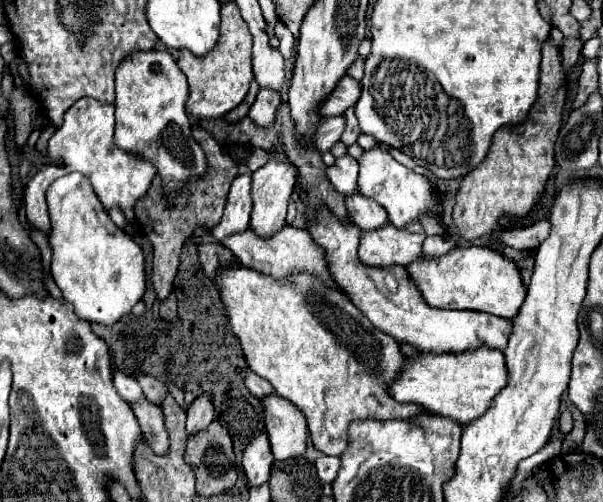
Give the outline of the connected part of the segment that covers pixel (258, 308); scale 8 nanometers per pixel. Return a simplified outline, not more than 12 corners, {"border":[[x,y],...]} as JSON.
{"border":[[235,264],[219,290],[249,368],[327,456],[411,420],[407,356],[341,292]]}

